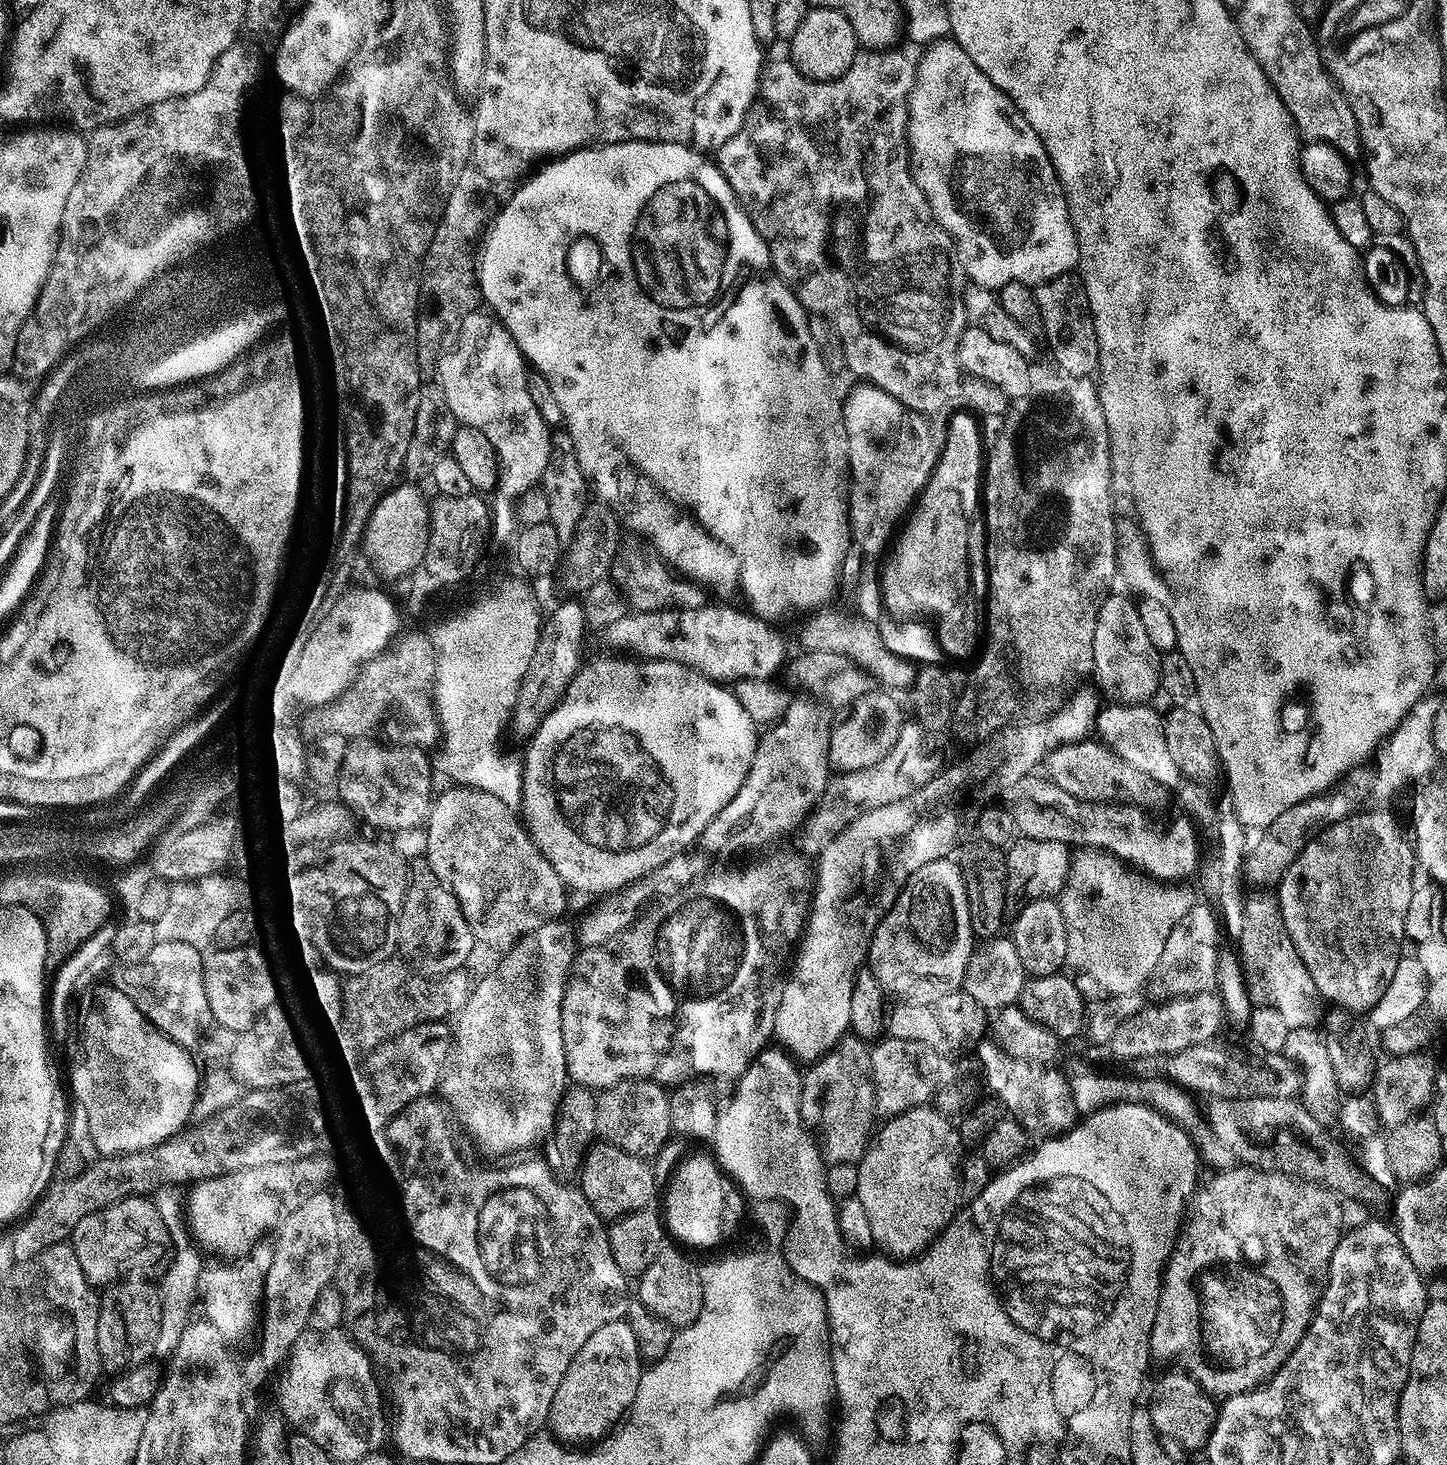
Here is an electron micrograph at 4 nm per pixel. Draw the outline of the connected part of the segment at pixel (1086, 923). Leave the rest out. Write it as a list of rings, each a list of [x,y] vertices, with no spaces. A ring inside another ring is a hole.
[[[1081,847],[1072,857],[1068,877],[1058,897],[1062,918],[1066,922],[1067,967],[1076,968],[1077,973],[1094,978],[1102,992],[1108,996],[1140,992],[1143,984],[1155,972],[1157,975],[1166,938],[1170,938],[1170,930],[1178,926],[1182,914],[1186,914],[1186,910],[1190,910],[1194,903],[1191,890],[1180,888],[1184,886],[1179,883],[1161,882],[1139,871],[1131,872],[1128,868],[1132,869],[1124,860],[1109,851]]]

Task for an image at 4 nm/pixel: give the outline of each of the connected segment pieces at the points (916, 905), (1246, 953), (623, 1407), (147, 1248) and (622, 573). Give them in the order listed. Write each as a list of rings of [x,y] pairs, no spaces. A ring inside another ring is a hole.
[[[945,858],[926,862],[926,866],[910,874],[904,889],[872,931],[866,964],[880,982],[896,980],[899,976],[937,976],[960,986],[973,951],[964,873],[955,859]]]
[[[1264,900],[1261,904],[1252,903],[1247,907],[1246,915],[1243,917],[1243,924],[1240,925],[1238,933],[1240,948],[1238,947],[1239,967],[1244,972],[1244,984],[1248,987],[1248,996],[1253,1005],[1262,1008],[1273,1008],[1280,1021],[1290,1030],[1313,1027],[1320,1016],[1322,1001],[1318,990],[1314,986],[1314,980],[1302,966],[1302,958],[1298,958],[1298,950],[1294,942],[1290,942],[1290,934],[1284,925],[1284,919],[1280,916],[1280,909],[1275,903]]]
[[[627,1319],[598,1326],[586,1338],[586,1346],[578,1350],[574,1362],[570,1362],[570,1370],[566,1370],[562,1382],[558,1382],[558,1394],[554,1394],[548,1415],[551,1435],[568,1446],[603,1441],[627,1416],[638,1394],[641,1371],[638,1342],[634,1342],[634,1330],[630,1330]]]
[[[131,1196],[78,1222],[72,1231],[70,1243],[74,1254],[78,1254],[82,1274],[86,1274],[93,1288],[100,1290],[128,1277],[152,1278],[148,1276],[167,1269],[174,1252],[172,1234],[152,1202],[147,1196]]]
[[[628,534],[620,541],[620,549],[616,552],[616,557],[612,563],[610,579],[613,584],[619,586],[624,593],[624,599],[638,612],[653,612],[662,608],[700,608],[706,603],[706,592],[701,585],[687,579],[681,578],[673,569],[668,567],[667,562],[656,553],[656,549],[651,543],[645,542],[639,535]]]

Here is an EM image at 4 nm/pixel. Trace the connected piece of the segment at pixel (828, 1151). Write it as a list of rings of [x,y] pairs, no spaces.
[[[845,1038],[815,1061],[809,1067],[812,1069],[808,1073],[806,1071],[803,1073],[800,1086],[800,1116],[804,1120],[805,1128],[812,1133],[821,1157],[829,1165],[836,1163],[859,1165],[873,1139],[872,1120],[874,1121],[876,1116],[876,1107],[874,1106],[872,1077],[868,1071],[868,1053],[869,1049],[859,1039]]]

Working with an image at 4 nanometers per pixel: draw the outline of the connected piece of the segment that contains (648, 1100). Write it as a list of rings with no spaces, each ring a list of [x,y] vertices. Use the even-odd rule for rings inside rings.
[[[623,1080],[612,1088],[605,1088],[596,1096],[598,1126],[601,1141],[613,1144],[626,1154],[651,1161],[664,1148],[668,1136],[673,1135],[670,1120],[669,1093],[652,1080]]]

